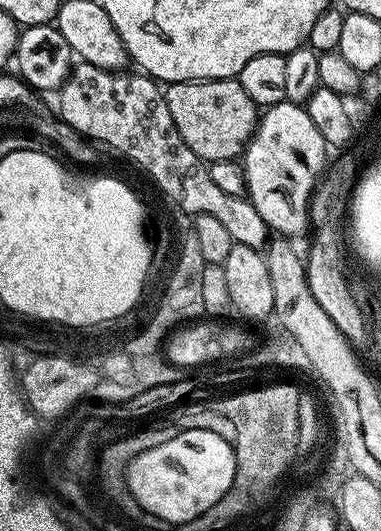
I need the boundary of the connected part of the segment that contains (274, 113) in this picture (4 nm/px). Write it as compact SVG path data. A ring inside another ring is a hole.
M284 99L262 110L255 131L251 134L251 140L241 154L241 164L247 180L246 196L253 203L253 207L257 207L261 219L265 219L268 230L288 239L295 239L298 233L308 232L311 193L328 164L327 152L329 152L328 143L321 135L321 131L313 127L313 119L309 119L306 108Z

